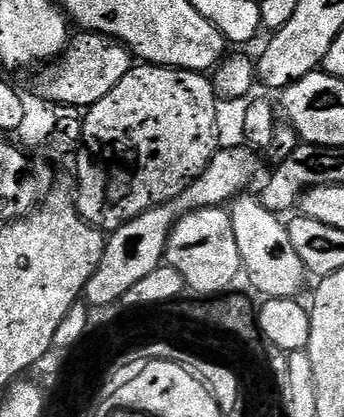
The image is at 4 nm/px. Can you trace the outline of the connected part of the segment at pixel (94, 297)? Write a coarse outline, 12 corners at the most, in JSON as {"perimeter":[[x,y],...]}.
{"perimeter":[[219,149],[173,202],[106,239],[88,280],[94,308],[163,265],[181,215],[222,208],[258,174],[253,149]]}

